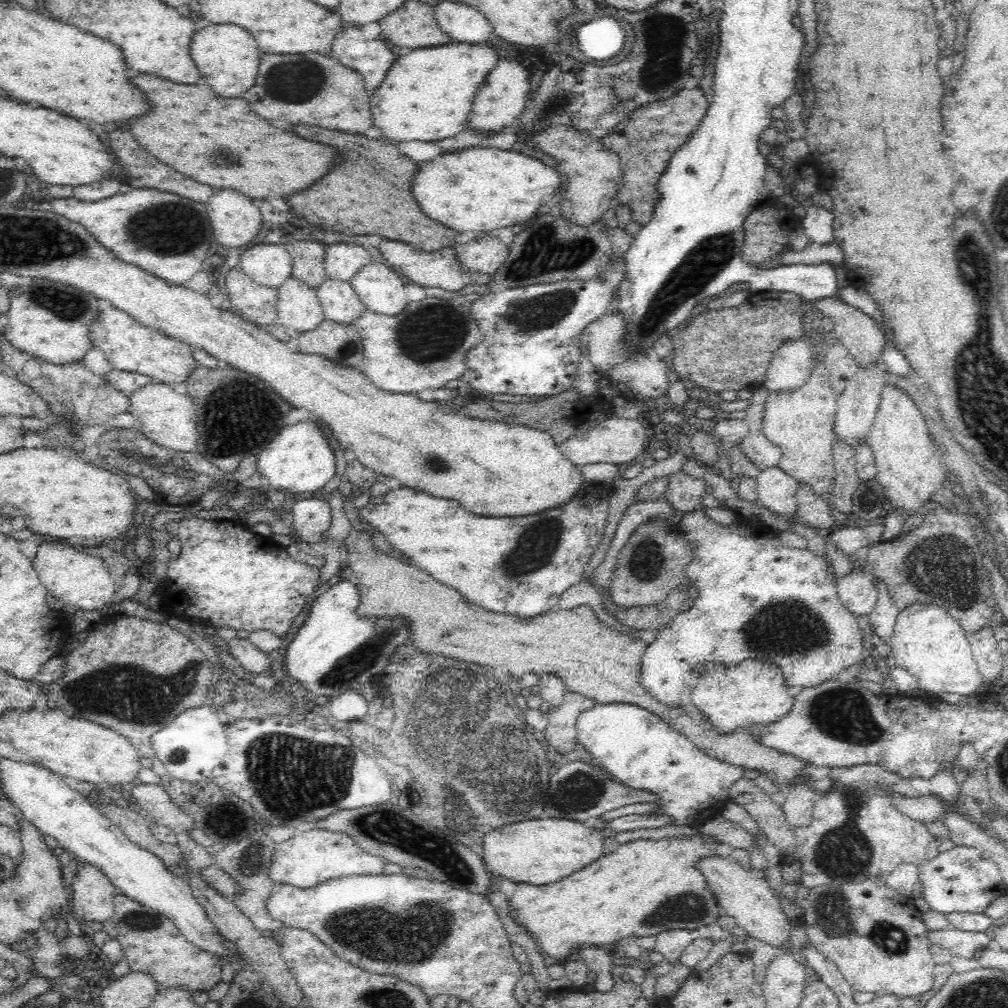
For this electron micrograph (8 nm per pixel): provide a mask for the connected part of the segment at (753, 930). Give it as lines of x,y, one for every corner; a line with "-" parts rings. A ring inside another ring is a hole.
717,854
702,856
692,867
696,867
702,873
708,889
716,897
716,904
721,913
731,916
736,921
736,925
746,931
746,936
778,948
782,948
782,944
788,944
793,924
782,913
780,903
774,897
765,878
752,875
744,867
731,863

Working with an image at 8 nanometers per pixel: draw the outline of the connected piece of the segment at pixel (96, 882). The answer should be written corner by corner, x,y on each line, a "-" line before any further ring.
86,864
74,874
72,899
84,922
106,922
114,916
114,888
110,879
92,865

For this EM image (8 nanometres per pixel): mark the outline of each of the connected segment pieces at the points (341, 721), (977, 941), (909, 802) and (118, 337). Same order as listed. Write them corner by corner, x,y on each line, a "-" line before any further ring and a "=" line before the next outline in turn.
348,691
333,698
329,709
338,720
338,726
345,726
354,721
362,721
369,711
369,703
357,691
=
947,927
940,931
926,932
926,939
932,944
949,950
951,956
964,956
974,958
976,952
988,946
991,934
986,932
966,932
956,928
=
930,792
917,799
916,797
902,797
894,793
891,801
904,816
925,823
934,822
936,818
944,816
944,810
946,810
944,803
=
114,306
98,312
96,320
88,326
88,337
92,346
104,352
112,368
144,374
151,381
165,385
168,382
185,382
192,374
192,368
197,367
190,345
140,324

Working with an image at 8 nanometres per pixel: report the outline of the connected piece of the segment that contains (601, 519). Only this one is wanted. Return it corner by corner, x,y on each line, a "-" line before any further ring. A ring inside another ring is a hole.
586,481
576,494
550,510
522,518
480,518
468,514
456,500
432,498
416,489
401,487
372,496
366,506
359,508
361,522
376,533
382,533
390,546
406,554
412,564
436,578
438,582
460,590
472,604
495,613
515,614
530,618
558,610
563,591
581,581
584,566
602,540
609,513
609,496
614,483

